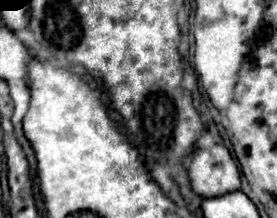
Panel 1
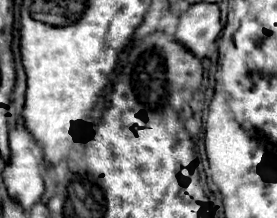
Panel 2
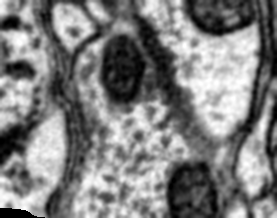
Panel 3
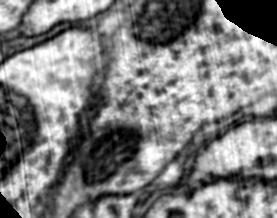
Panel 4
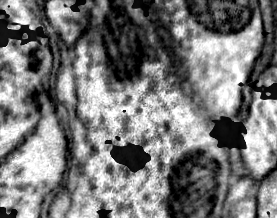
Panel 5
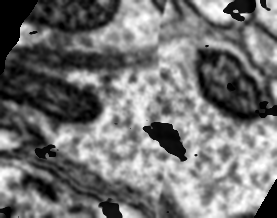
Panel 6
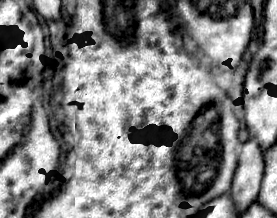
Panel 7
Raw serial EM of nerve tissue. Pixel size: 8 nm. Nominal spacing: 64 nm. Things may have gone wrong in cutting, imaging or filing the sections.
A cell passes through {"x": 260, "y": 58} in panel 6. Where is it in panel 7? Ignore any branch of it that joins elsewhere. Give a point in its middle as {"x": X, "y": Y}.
{"x": 245, "y": 188}

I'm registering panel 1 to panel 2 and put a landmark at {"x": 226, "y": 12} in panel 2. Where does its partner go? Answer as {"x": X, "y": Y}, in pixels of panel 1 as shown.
{"x": 249, "y": 179}

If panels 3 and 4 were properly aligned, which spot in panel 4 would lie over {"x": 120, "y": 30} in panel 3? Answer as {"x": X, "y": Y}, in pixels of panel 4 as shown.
{"x": 86, "y": 179}

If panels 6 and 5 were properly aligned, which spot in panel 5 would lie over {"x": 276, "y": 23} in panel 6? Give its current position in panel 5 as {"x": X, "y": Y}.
{"x": 272, "y": 191}

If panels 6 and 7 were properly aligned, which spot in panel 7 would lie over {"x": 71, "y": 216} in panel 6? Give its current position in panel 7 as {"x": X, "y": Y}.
{"x": 20, "y": 111}

